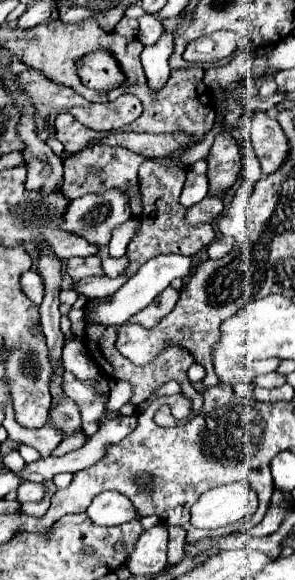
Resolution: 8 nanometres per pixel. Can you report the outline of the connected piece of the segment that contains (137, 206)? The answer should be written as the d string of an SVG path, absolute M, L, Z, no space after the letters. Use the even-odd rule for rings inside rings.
M95 146L95 148L85 148L83 152L77 152L69 158L65 158L63 166L65 166L65 182L63 182L63 192L69 200L75 200L79 196L85 196L85 194L91 194L91 192L105 192L109 188L123 188L129 196L131 196L131 204L133 204L133 214L139 216L141 214L141 191L138 185L137 171L141 162L145 158L141 158L139 154L133 154L133 152L127 152L123 148L111 148L111 146Z

